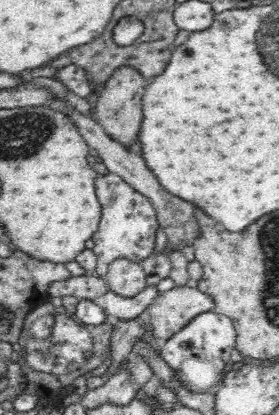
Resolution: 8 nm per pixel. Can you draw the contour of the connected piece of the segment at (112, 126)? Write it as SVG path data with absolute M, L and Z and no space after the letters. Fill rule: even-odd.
M119 65L114 69L108 80L100 86L98 100L96 100L96 117L101 128L112 138L124 144L128 150L138 140L138 130L142 125L143 96L148 83L137 68L130 65Z

